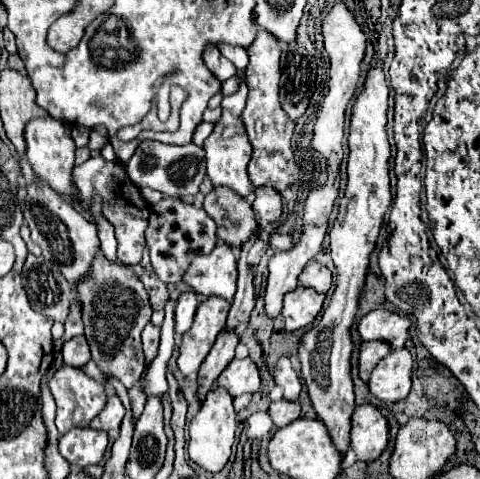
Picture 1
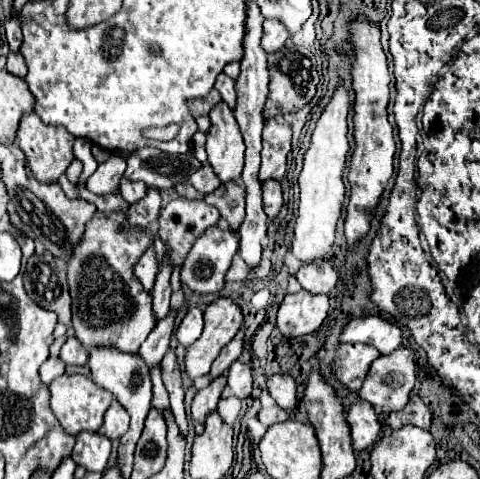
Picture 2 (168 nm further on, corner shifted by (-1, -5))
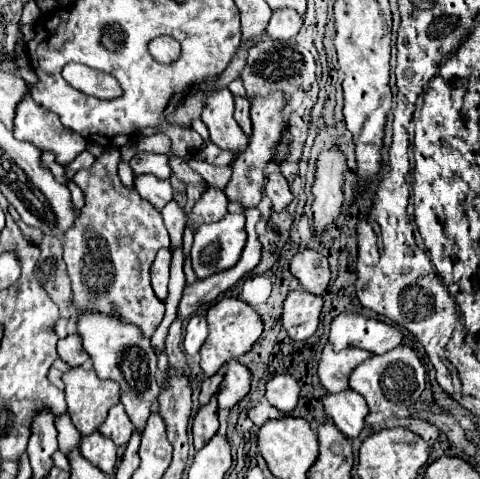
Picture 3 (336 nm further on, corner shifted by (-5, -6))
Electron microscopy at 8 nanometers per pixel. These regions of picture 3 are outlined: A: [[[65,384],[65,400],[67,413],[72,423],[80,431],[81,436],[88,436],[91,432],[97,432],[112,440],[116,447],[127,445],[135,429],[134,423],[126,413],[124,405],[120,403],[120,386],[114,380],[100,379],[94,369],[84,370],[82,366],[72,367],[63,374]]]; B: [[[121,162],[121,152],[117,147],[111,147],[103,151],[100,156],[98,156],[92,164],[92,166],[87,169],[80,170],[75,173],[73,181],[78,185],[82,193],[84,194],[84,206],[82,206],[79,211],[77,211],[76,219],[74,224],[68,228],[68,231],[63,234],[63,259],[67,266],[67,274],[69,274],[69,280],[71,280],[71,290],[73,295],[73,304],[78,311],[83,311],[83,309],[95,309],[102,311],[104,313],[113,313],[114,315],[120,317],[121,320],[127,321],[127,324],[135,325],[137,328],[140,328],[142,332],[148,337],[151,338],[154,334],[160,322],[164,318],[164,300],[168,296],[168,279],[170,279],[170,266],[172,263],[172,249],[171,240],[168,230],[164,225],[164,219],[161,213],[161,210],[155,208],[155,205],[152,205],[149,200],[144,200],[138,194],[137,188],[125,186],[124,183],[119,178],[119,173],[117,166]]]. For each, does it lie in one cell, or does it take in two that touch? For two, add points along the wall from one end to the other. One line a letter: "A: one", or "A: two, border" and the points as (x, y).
A: two, border (119, 403), (116, 403), (107, 412), (103, 422), (97, 428), (98, 430)
B: two, border (169, 248), (162, 248), (155, 255), (149, 271), (151, 288), (155, 295), (163, 301)

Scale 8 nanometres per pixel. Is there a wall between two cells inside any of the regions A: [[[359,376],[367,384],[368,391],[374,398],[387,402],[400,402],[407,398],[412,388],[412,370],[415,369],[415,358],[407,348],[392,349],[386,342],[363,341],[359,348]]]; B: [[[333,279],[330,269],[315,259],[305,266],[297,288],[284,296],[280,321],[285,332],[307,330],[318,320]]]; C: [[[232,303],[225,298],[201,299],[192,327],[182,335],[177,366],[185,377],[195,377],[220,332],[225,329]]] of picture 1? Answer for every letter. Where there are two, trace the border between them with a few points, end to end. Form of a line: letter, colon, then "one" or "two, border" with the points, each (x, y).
A: two, border (391, 348), (390, 352), (370, 371), (367, 383)
B: two, border (298, 285), (312, 289), (326, 293)
C: one

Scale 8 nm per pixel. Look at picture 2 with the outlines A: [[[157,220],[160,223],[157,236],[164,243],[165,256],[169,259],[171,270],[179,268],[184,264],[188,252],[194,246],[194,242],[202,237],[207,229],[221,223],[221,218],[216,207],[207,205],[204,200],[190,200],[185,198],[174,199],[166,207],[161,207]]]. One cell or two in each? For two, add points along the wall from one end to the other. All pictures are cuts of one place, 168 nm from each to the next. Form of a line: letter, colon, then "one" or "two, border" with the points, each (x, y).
A: one

